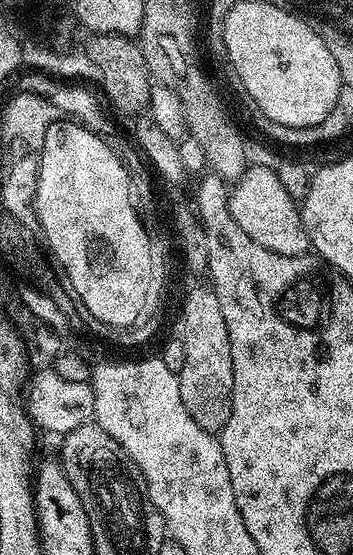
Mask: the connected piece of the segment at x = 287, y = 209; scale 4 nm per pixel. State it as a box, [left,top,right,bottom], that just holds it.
[229,163,310,256]

